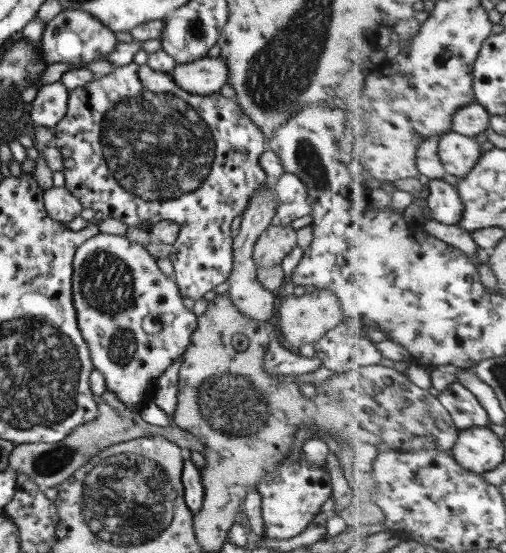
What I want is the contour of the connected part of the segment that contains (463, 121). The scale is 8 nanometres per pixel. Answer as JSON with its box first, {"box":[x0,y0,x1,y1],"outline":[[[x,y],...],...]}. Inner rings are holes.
{"box":[451,102,490,137],"outline":[[[480,102],[466,104],[454,114],[451,131],[456,131],[468,137],[479,137],[484,129],[490,127],[488,110]]]}

